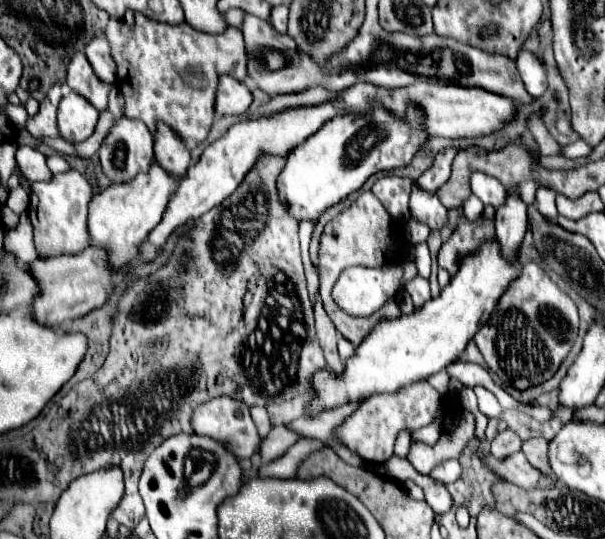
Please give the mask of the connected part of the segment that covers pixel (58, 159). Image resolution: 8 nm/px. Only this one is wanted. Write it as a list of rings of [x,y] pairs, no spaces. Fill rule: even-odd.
[[[53,154],[53,156],[49,156],[49,168],[53,170],[53,174],[57,174],[57,172],[69,170],[71,166],[69,166],[69,162],[61,154]]]

